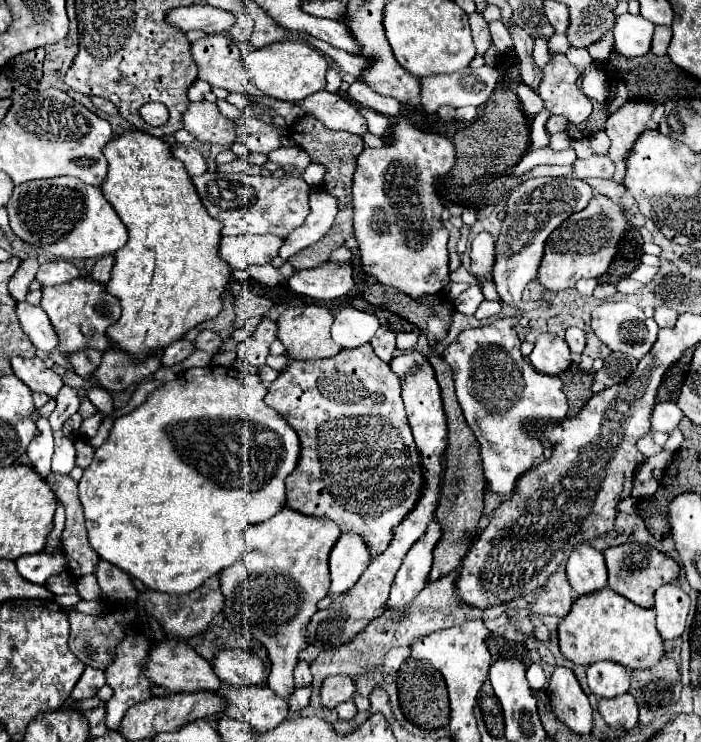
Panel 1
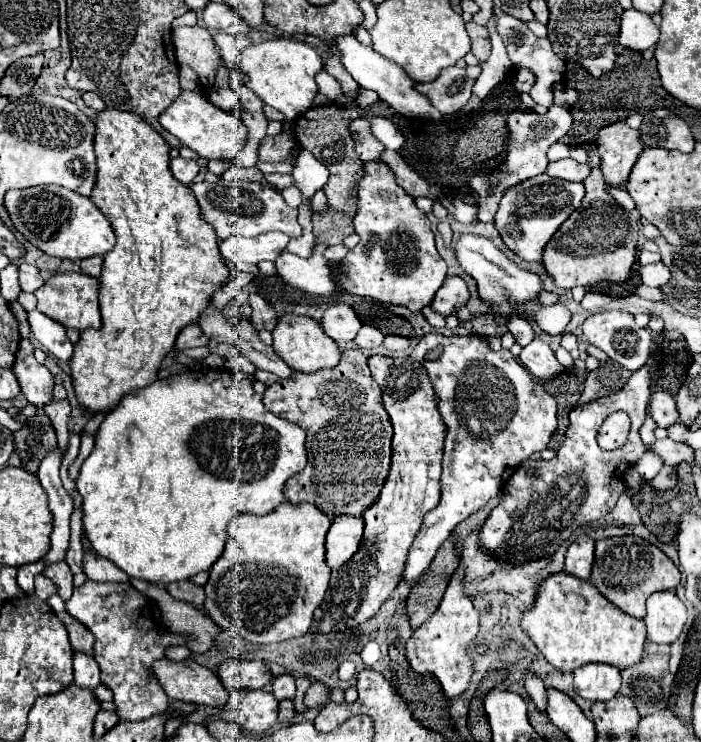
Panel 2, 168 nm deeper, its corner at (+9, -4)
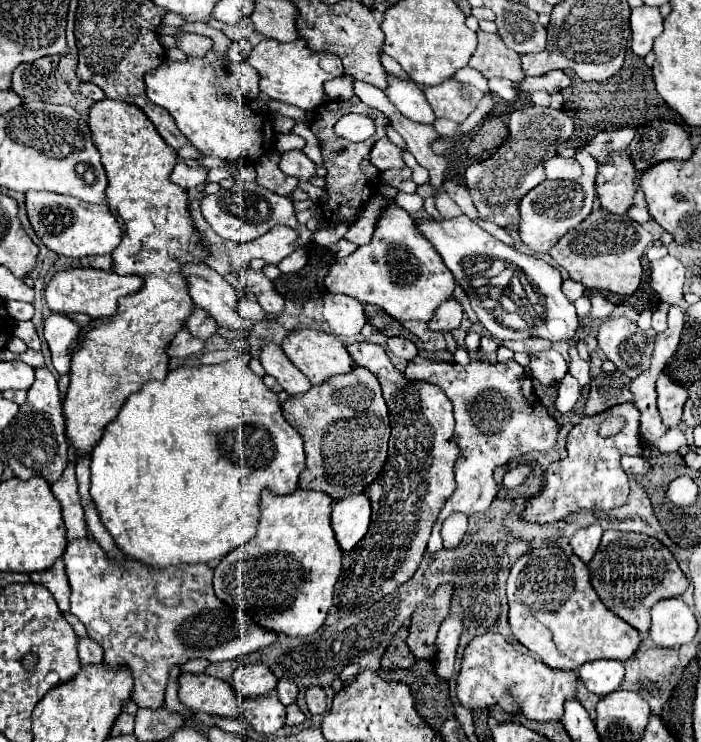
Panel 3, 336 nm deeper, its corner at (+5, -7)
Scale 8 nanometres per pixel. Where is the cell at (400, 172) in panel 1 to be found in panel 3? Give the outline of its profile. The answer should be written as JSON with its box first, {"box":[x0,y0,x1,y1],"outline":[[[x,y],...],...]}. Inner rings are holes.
{"box":[324,204,454,322],"outline":[[[398,204],[388,206],[376,222],[372,242],[332,264],[330,274],[324,280],[326,288],[358,298],[360,302],[376,304],[398,322],[428,322],[434,310],[452,296],[454,276],[436,254],[432,242],[416,230],[416,218],[410,212]]]}

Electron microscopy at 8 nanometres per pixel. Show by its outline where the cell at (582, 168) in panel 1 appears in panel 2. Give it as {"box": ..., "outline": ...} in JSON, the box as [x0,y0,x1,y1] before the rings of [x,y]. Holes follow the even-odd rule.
{"box":[546,159,590,181],"outline":[[[560,159],[560,161],[552,161],[548,165],[546,171],[550,177],[558,177],[558,179],[566,179],[566,181],[584,181],[590,173],[588,165],[582,165],[574,159]]]}

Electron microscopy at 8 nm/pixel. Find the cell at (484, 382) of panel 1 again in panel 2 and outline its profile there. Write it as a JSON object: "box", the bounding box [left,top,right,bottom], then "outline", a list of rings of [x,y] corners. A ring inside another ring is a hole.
{"box":[404,333,556,581],"outline":[[[428,333],[420,339],[410,357],[414,361],[420,361],[430,375],[430,381],[438,395],[440,415],[444,417],[444,423],[448,427],[448,435],[442,461],[442,499],[438,507],[426,513],[422,529],[418,531],[416,541],[408,553],[404,581],[416,579],[424,569],[428,569],[438,547],[450,537],[450,531],[466,517],[482,509],[492,497],[496,497],[502,491],[502,485],[520,467],[520,463],[530,455],[544,451],[552,433],[556,431],[556,401],[520,363],[514,361],[510,351],[492,351],[488,349],[486,341],[480,341],[474,335],[446,337],[442,333]],[[434,347],[440,347],[440,355],[436,359],[430,357]]]}

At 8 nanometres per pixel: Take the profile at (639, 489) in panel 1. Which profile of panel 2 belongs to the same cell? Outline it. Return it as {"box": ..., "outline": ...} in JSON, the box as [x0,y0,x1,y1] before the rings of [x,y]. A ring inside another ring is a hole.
{"box":[650,466,677,490],"outline":[[[663,466],[658,475],[650,481],[650,486],[656,490],[674,488],[677,483],[676,469],[676,466]]]}

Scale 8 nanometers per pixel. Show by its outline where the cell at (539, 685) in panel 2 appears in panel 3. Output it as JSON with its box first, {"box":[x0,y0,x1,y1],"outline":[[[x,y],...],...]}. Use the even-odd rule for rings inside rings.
{"box":[458,632,576,722],"outline":[[[494,632],[476,636],[466,646],[458,674],[458,700],[468,710],[500,704],[506,712],[516,712],[516,708],[520,708],[526,718],[536,722],[558,722],[564,712],[562,704],[574,698],[574,690],[576,676],[572,672],[548,668],[540,658],[516,648]]]}

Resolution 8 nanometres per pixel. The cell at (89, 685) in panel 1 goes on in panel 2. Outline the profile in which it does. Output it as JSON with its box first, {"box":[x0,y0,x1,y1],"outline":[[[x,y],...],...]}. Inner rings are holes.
{"box":[74,653,100,687],"outline":[[[76,653],[74,655],[74,683],[78,687],[98,687],[100,685],[100,667],[92,655]]]}

